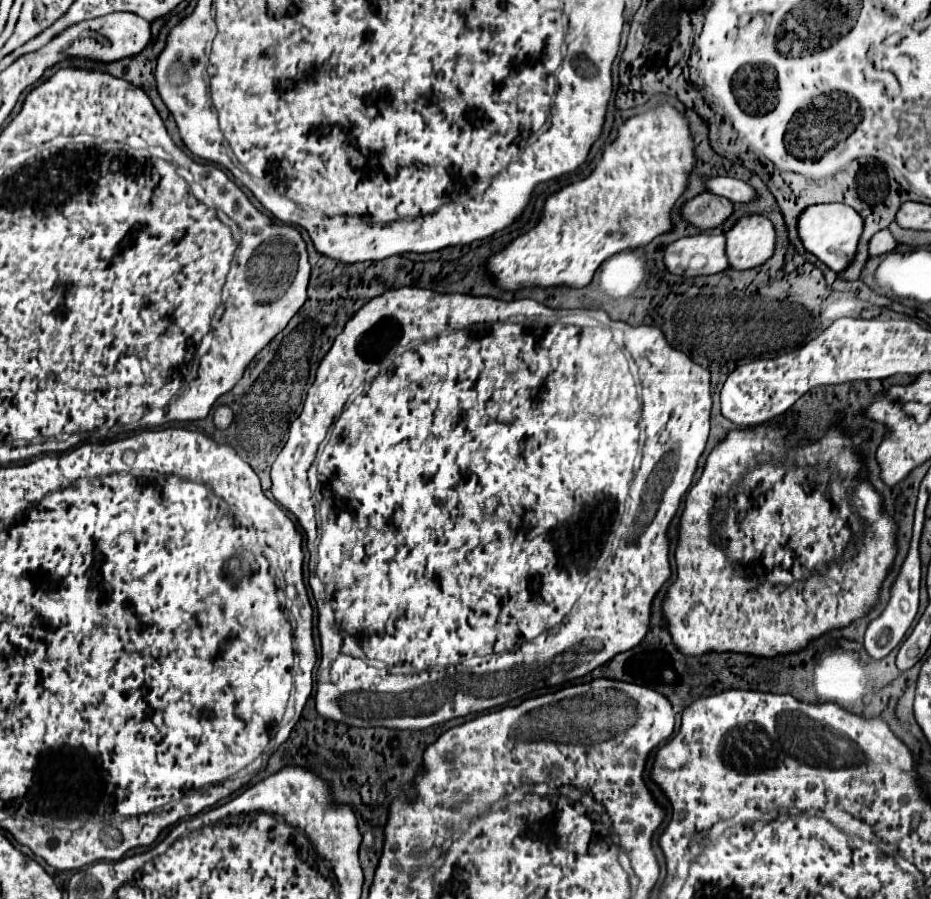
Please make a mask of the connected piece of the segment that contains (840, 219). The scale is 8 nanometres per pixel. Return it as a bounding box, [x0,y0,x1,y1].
[799,204,863,274]

